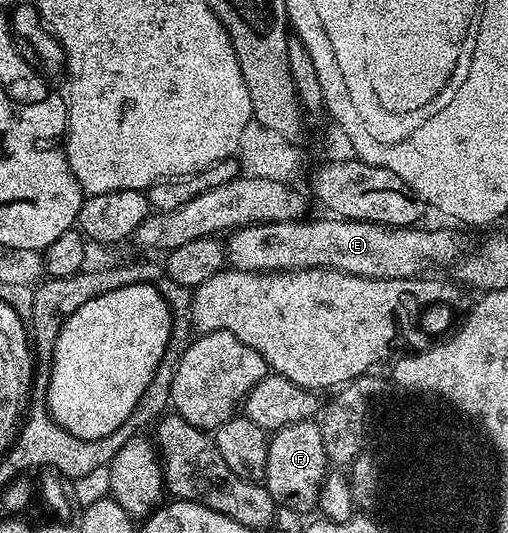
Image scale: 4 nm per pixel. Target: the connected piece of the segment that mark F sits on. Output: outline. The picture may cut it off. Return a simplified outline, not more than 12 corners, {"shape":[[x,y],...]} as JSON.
{"shape":[[320,424],[269,438],[263,484],[278,506],[309,515],[329,468]]}

